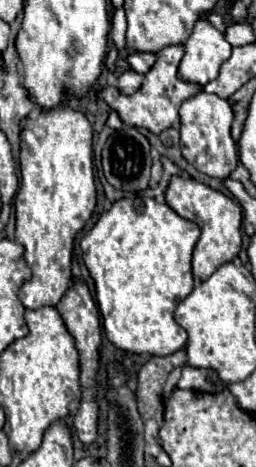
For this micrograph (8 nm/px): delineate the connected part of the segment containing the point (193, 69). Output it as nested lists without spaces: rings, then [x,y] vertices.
[[[198,19],[192,35],[184,43],[184,57],[178,67],[178,77],[188,83],[206,85],[218,77],[220,65],[230,55],[230,43],[208,19]]]

